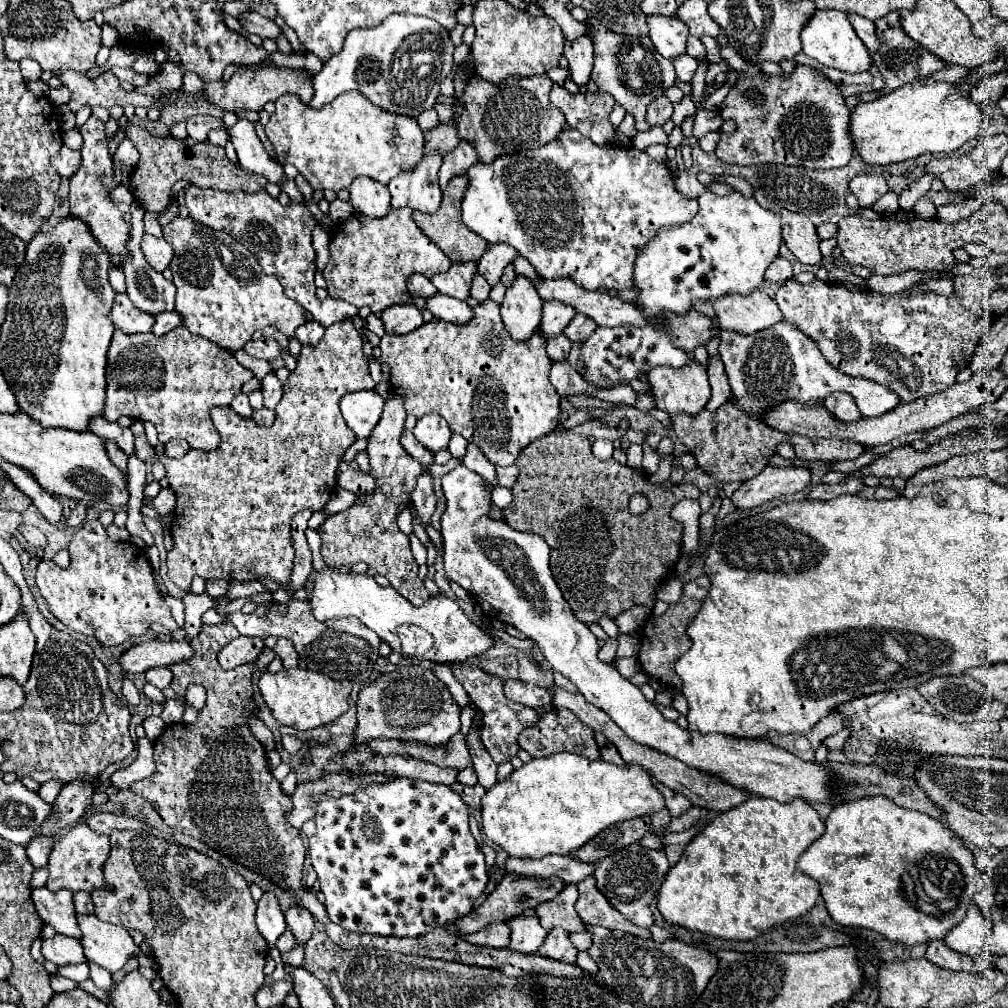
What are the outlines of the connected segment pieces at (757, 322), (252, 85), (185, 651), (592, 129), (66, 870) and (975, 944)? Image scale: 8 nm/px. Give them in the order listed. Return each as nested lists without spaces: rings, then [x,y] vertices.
[[[761,290],[751,296],[725,296],[711,304],[719,316],[719,328],[737,334],[755,334],[785,320],[777,302]]]
[[[265,66],[263,70],[253,72],[251,68],[239,68],[225,86],[221,82],[207,82],[207,84],[203,84],[201,92],[213,106],[221,108],[223,112],[241,114],[245,110],[261,112],[267,102],[275,102],[283,94],[295,94],[303,104],[309,104],[311,96],[313,96],[313,82],[301,70]]]
[[[151,640],[151,642],[129,648],[121,656],[119,662],[125,672],[147,672],[149,668],[171,666],[171,664],[189,660],[193,654],[195,654],[195,650],[191,648],[191,644],[187,640],[183,640],[183,642]]]
[[[553,86],[549,100],[557,106],[567,120],[569,128],[579,130],[583,136],[591,138],[595,144],[609,144],[615,128],[609,122],[609,114],[615,108],[615,98],[599,94],[569,94],[563,86]]]
[[[79,824],[67,832],[61,842],[57,842],[49,854],[49,880],[47,888],[57,892],[61,888],[67,888],[71,892],[93,892],[99,888],[109,888],[103,876],[103,864],[109,858],[109,838],[95,834],[89,826]]]
[[[971,904],[967,908],[967,916],[961,924],[951,928],[951,932],[943,938],[945,946],[961,954],[979,954],[985,940],[991,936],[991,922],[983,916],[983,912]]]

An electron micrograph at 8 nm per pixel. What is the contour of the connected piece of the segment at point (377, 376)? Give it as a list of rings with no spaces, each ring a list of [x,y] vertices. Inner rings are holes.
[[[367,358],[367,364],[369,364],[369,374],[371,374],[373,382],[375,382],[375,384],[385,382],[385,380],[383,380],[383,370],[381,370],[381,362],[375,360],[375,358]]]

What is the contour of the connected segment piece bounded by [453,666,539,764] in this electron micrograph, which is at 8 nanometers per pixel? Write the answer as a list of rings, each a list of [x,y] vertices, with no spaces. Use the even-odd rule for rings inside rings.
[[[453,666],[453,674],[463,684],[463,688],[467,690],[469,698],[473,700],[473,704],[483,712],[481,740],[483,740],[487,752],[491,754],[491,758],[495,760],[495,764],[507,762],[513,756],[517,756],[517,752],[521,750],[519,742],[517,742],[517,736],[525,728],[533,726],[539,720],[539,714],[535,710],[523,706],[523,704],[517,704],[517,702],[509,700],[503,694],[503,682],[497,676],[485,674],[481,668],[475,668],[475,666],[463,666],[463,668],[461,666]]]

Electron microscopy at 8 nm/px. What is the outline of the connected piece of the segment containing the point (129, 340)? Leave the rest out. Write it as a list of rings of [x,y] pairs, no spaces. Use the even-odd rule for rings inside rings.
[[[175,328],[163,336],[155,334],[135,334],[127,336],[115,332],[109,352],[107,352],[107,404],[105,418],[109,422],[119,420],[119,416],[129,416],[131,420],[153,422],[159,434],[159,442],[169,442],[171,438],[183,438],[191,448],[215,450],[219,446],[219,432],[211,420],[213,406],[229,406],[231,400],[241,392],[241,386],[253,378],[253,372],[237,362],[233,352],[203,340],[201,336],[191,336],[185,328]]]

